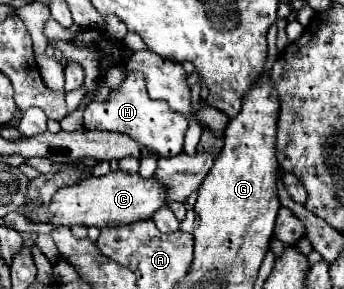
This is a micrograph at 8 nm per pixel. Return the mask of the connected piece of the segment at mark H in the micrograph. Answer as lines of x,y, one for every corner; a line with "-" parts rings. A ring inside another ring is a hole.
128,75
120,89
112,91
108,101
92,101
84,111
86,129
104,129
130,135
136,143
158,157
174,157
182,153
186,125
186,117
178,111
172,111
168,103
148,99
148,93
144,91
144,79
140,79
140,75

